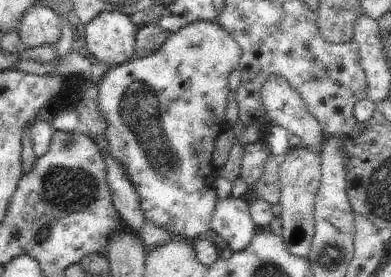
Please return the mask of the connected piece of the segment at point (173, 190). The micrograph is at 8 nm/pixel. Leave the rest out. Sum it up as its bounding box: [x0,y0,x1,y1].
[97,22,241,241]

